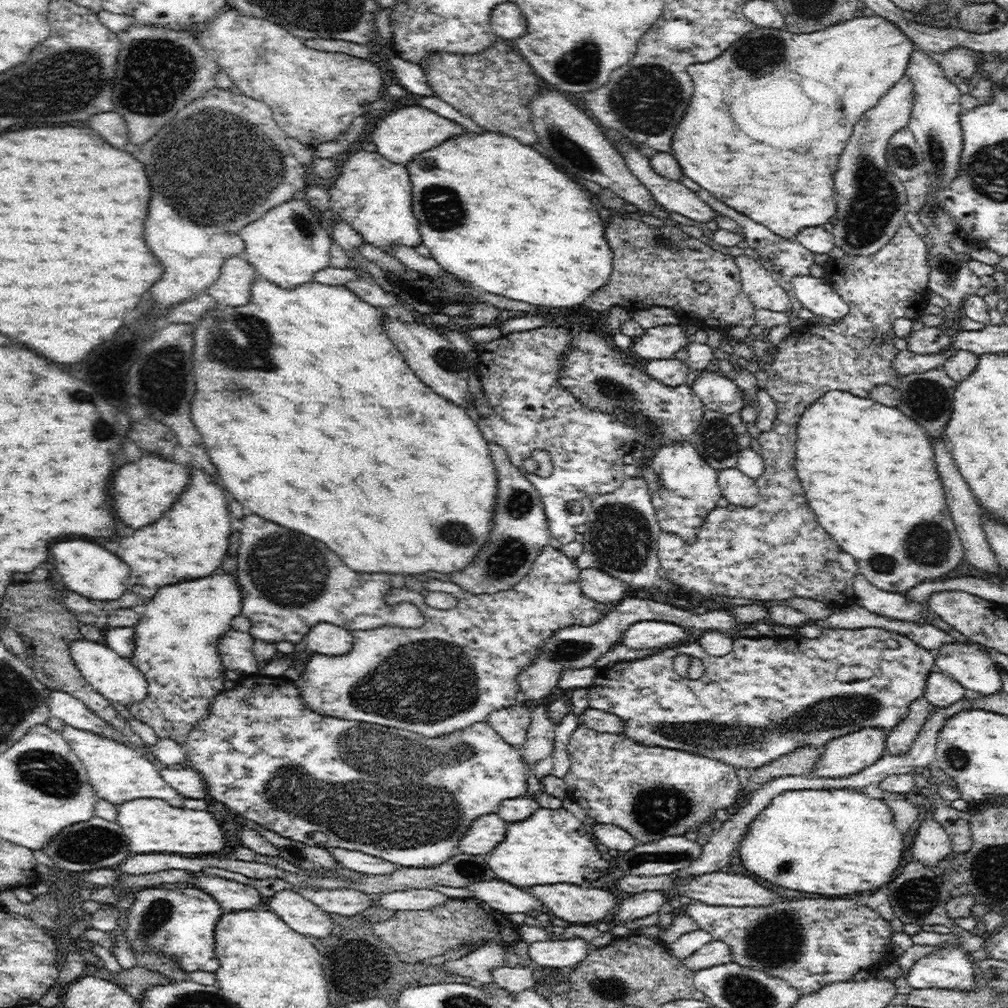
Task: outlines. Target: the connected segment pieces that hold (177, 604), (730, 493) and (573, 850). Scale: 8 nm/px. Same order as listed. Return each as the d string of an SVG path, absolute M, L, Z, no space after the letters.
M214 574L214 576L206 576L206 578L200 578L200 580L190 580L190 582L184 582L184 584L172 584L172 586L164 586L158 590L158 594L146 604L146 612L144 616L140 618L140 622L136 624L136 646L134 646L134 652L130 656L130 660L139 671L146 677L146 682L148 683L148 694L146 694L144 700L136 702L134 704L128 704L126 708L131 713L134 719L148 724L154 729L154 732L160 738L172 738L172 740L184 744L188 734L192 732L196 723L204 716L208 714L210 710L210 702L214 700L216 694L220 694L224 690L224 680L226 679L226 674L224 674L224 666L220 662L220 656L218 656L218 642L220 642L220 636L230 628L232 624L232 618L240 614L240 604L242 604L242 598L240 598L240 588L238 588L238 582L236 582L236 576L230 576L230 574Z
M728 468L718 474L718 485L729 503L751 507L759 501L759 487L754 479L746 476L738 468Z
M537 808L531 817L520 822L507 823L506 838L486 855L488 866L498 879L519 887L534 884L584 884L594 882L602 874L609 874L608 856L603 855L592 842L589 827L572 813L557 809Z

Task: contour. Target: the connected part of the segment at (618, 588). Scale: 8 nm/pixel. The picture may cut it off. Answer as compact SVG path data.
M583 568L579 574L579 581L582 593L592 600L604 604L619 603L626 597L626 585L623 580L596 568Z

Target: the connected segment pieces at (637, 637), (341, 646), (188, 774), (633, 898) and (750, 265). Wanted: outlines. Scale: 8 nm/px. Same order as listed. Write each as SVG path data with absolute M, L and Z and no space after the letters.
M643 620L632 624L624 632L620 643L634 650L658 650L684 644L698 637L692 637L691 631L668 621Z
M316 624L316 628L310 628L306 636L308 648L322 654L344 654L352 648L352 642L349 630L332 624Z
M166 765L160 768L160 774L172 788L176 788L186 798L201 799L206 794L202 775L189 765L181 769L168 768Z
M644 891L631 894L630 897L623 899L619 904L619 912L615 915L616 920L628 922L643 916L658 913L660 906L668 900L662 891Z
M743 255L735 258L735 262L740 269L743 291L756 309L791 310L789 294L772 278L760 260Z

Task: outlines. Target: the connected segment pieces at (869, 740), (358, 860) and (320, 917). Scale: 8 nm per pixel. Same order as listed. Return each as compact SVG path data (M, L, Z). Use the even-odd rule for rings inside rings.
M866 727L858 732L830 740L825 744L824 754L820 755L812 774L826 778L838 778L863 771L864 768L868 768L868 766L880 760L882 756L887 755L886 738L888 738L888 733L882 731L881 728Z
M340 847L327 848L332 856L344 868L360 872L365 875L384 875L394 872L398 866L388 860L378 858L357 850L346 850Z
M293 890L276 892L268 905L292 930L308 938L326 938L332 930L331 915Z

